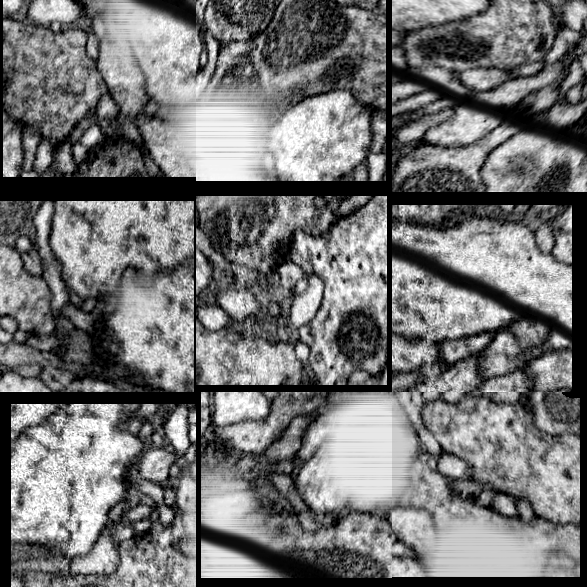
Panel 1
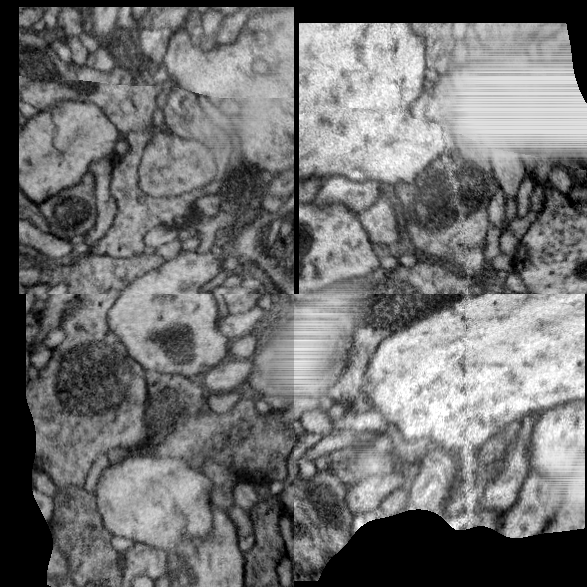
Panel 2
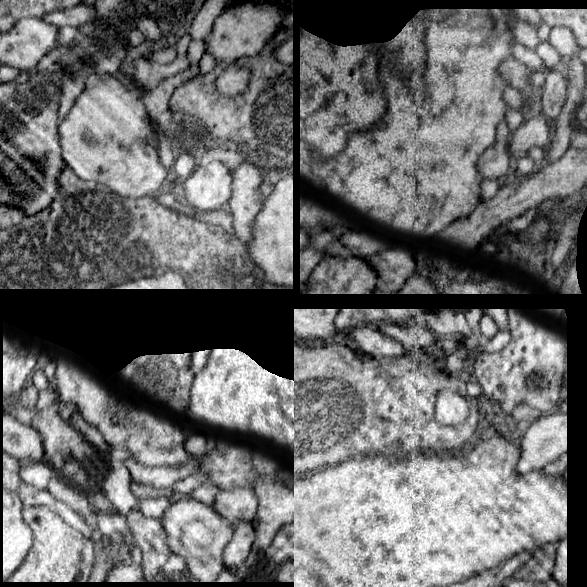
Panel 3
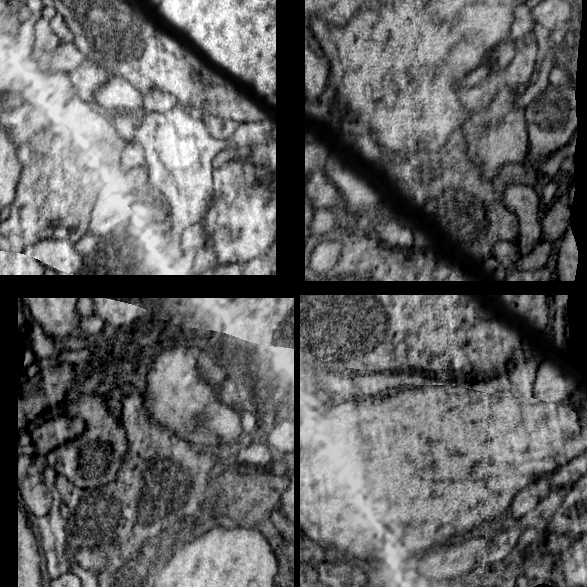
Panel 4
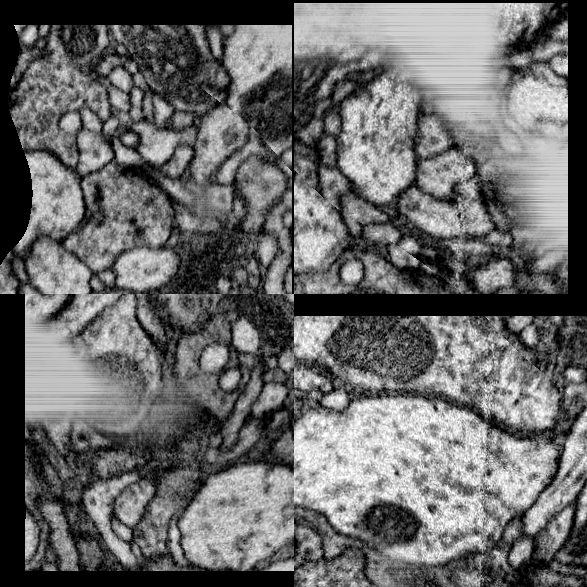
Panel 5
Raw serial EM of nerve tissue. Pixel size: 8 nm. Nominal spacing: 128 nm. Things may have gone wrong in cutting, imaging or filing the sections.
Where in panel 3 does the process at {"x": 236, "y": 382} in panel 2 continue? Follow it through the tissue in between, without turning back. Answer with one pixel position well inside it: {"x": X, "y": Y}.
{"x": 209, "y": 188}

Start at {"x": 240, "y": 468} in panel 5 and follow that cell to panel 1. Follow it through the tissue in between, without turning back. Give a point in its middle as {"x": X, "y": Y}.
{"x": 315, "y": 141}

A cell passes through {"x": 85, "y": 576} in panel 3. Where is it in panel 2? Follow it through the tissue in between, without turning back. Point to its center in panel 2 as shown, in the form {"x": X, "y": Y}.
{"x": 71, "y": 212}

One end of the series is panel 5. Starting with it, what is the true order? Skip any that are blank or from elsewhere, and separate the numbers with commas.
5, 4, 3, 1, 2

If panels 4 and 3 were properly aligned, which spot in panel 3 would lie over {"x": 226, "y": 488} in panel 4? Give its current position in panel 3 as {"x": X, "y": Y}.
{"x": 150, "y": 231}

